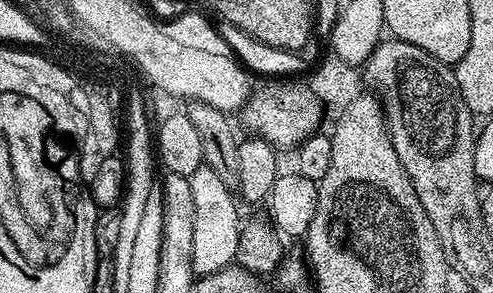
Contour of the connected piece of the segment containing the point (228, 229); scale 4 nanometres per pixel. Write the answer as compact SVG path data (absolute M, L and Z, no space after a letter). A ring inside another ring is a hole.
M200 164L198 170L194 170L194 174L187 178L194 197L194 246L190 250L192 270L197 277L204 277L217 273L235 261L242 219L240 220L240 212L236 209L237 197L233 189L228 188L210 166Z

